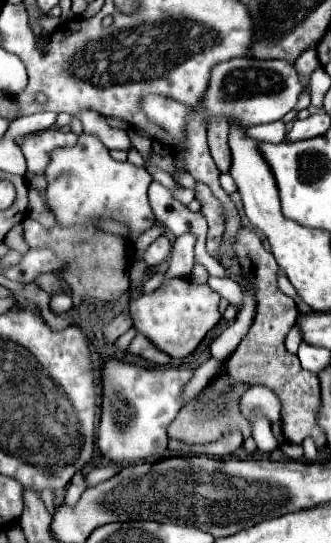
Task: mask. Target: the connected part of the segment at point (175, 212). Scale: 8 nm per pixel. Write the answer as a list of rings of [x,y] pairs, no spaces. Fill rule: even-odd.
[[[151,182],[149,186],[149,204],[153,208],[155,220],[161,222],[171,234],[185,234],[185,232],[197,234],[197,244],[194,249],[195,260],[207,268],[209,276],[217,276],[217,278],[229,276],[225,268],[217,260],[209,258],[207,254],[208,225],[201,211],[190,211],[177,198],[173,198],[173,194],[159,182]]]

